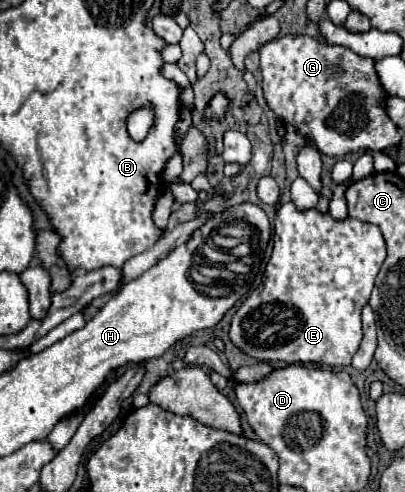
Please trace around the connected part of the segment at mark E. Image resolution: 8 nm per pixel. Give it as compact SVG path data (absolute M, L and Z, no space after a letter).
M293 202L283 204L275 216L273 254L265 268L263 288L255 296L249 296L235 312L229 338L257 360L347 368L361 344L361 308L369 302L371 286L383 260L385 240L377 226L353 218L337 222L315 208L301 212Z

